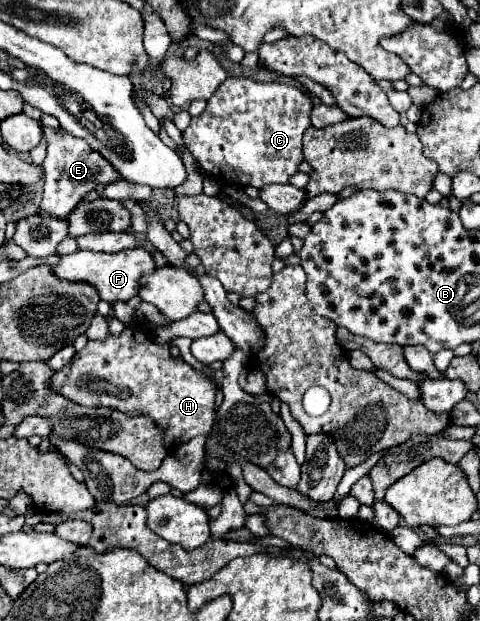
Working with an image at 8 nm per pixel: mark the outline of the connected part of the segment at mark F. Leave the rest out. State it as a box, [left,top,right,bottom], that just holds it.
[52,248,156,302]

